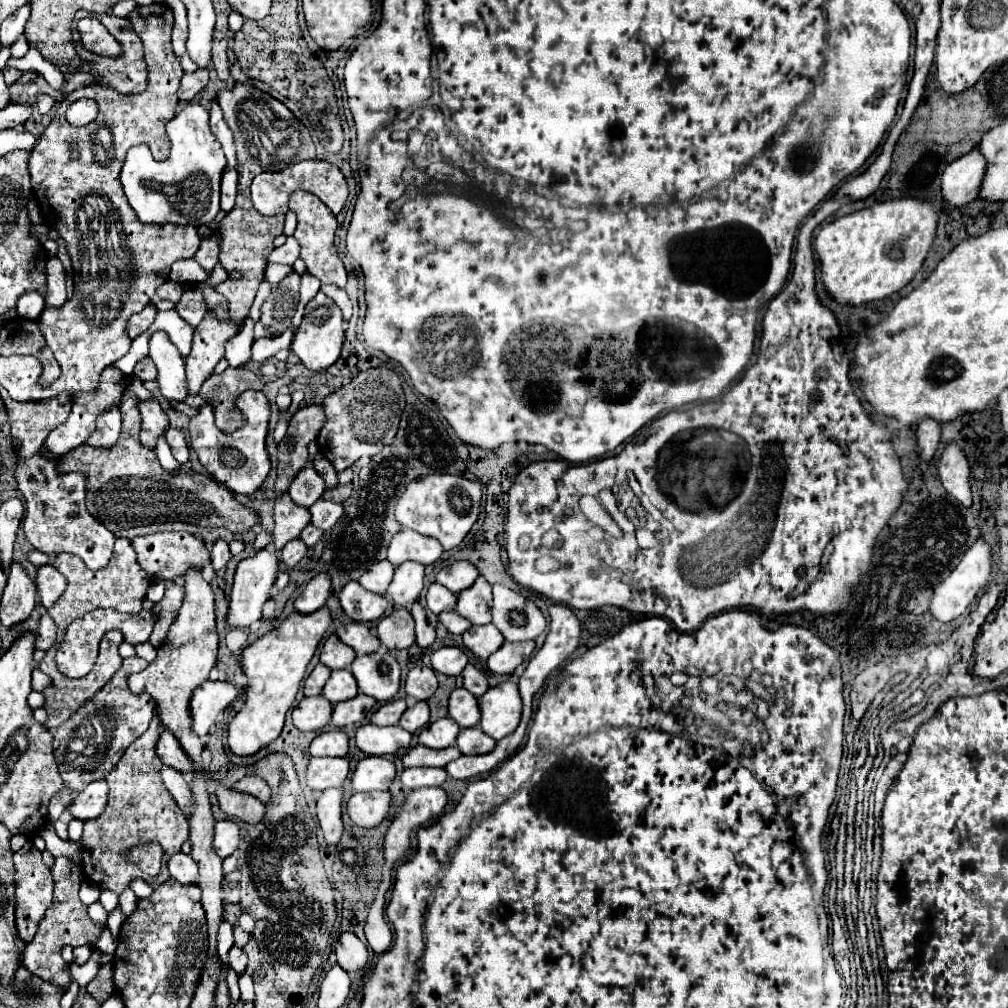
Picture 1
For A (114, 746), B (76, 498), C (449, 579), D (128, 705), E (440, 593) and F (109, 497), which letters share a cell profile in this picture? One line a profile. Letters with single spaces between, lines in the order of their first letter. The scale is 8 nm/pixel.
A D
B
C
E
F

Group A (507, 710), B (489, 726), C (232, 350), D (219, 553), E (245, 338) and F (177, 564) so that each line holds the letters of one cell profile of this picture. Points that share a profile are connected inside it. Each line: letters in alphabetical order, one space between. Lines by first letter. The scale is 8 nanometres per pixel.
A B
C E
D
F

